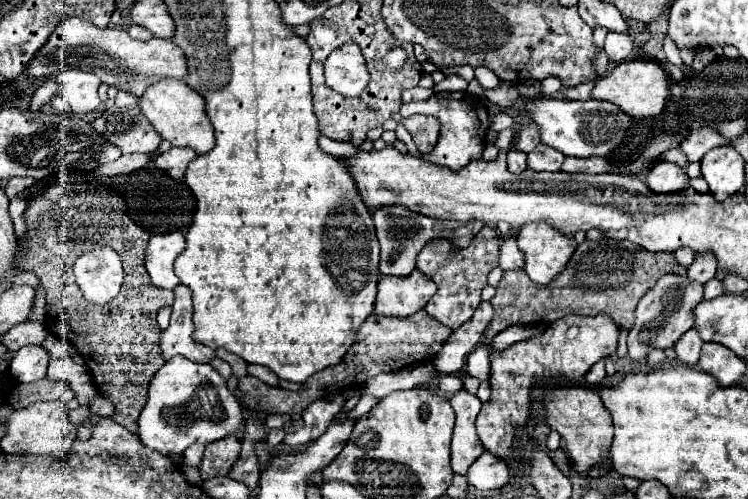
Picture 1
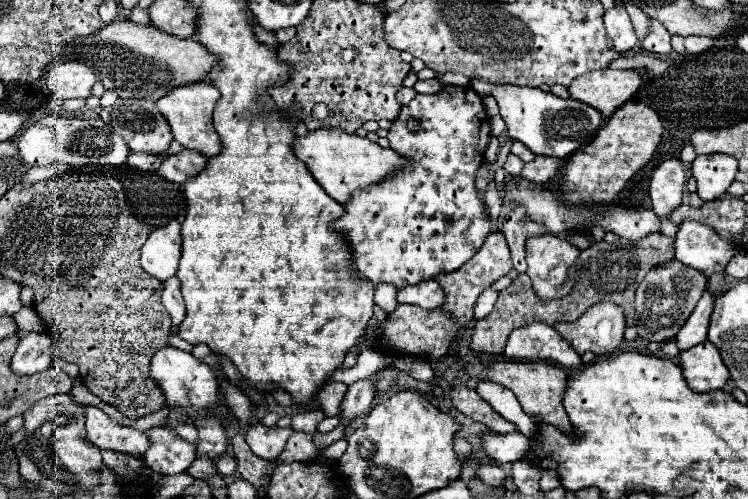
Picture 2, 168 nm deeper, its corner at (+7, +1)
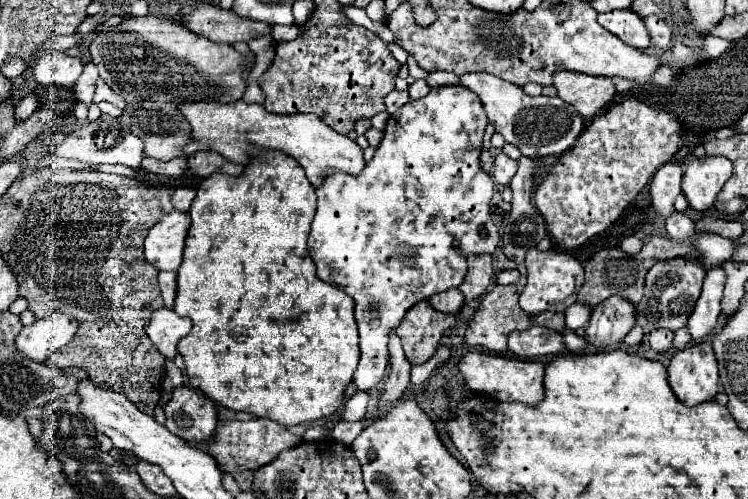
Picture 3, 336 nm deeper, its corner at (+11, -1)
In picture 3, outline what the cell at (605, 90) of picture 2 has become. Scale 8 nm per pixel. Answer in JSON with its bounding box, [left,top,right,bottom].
[552,70,616,118]

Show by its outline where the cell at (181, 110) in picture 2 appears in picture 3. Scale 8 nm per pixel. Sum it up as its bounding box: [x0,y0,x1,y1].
[180,100,364,186]

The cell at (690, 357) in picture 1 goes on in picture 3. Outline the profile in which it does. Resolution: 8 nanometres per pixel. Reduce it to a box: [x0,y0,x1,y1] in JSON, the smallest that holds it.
[688,266,726,342]

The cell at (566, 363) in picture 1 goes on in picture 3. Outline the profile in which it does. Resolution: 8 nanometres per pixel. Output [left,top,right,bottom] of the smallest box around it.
[586,296,636,350]

